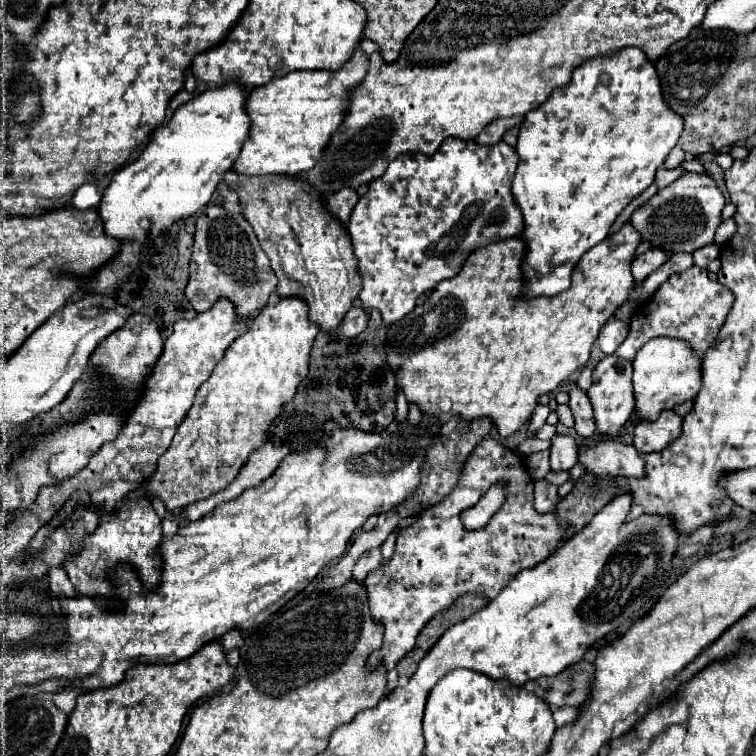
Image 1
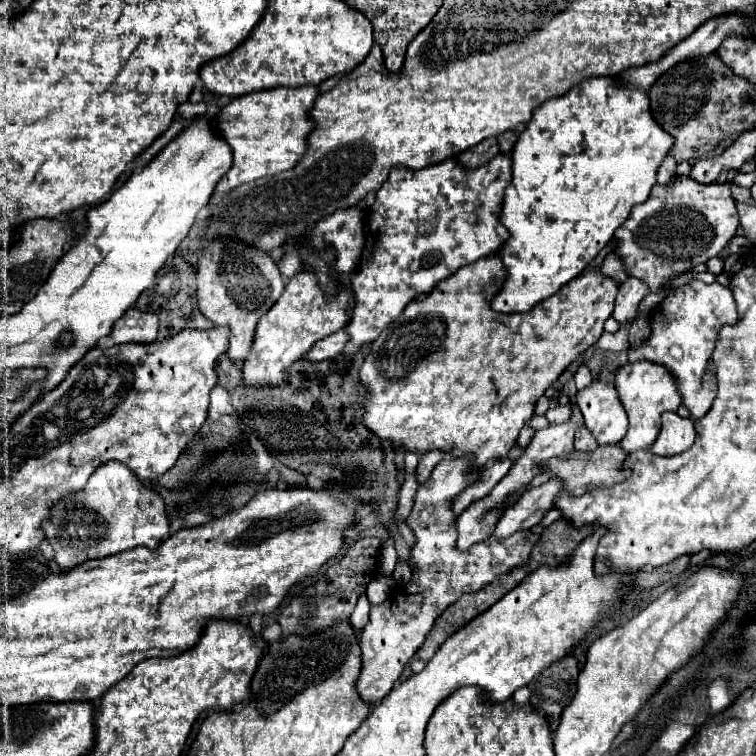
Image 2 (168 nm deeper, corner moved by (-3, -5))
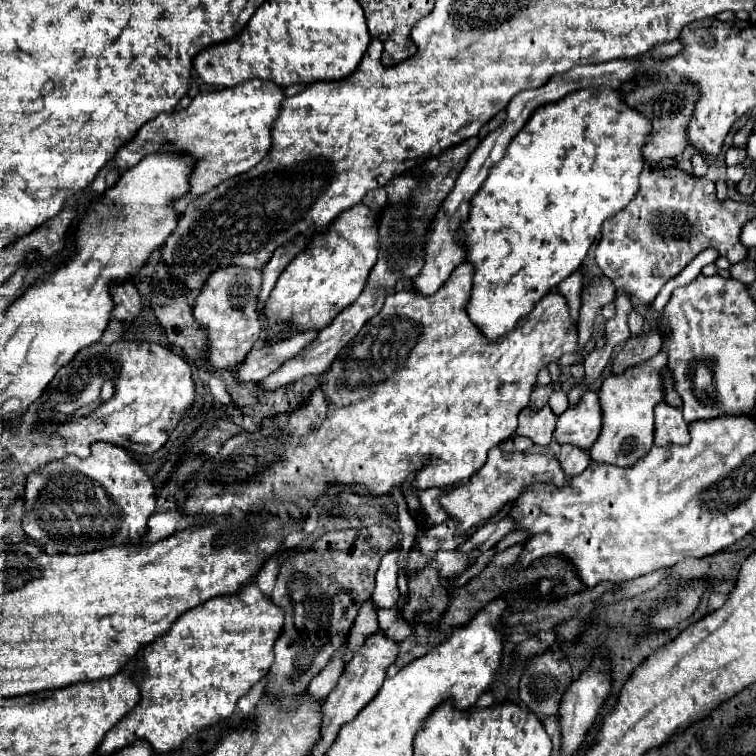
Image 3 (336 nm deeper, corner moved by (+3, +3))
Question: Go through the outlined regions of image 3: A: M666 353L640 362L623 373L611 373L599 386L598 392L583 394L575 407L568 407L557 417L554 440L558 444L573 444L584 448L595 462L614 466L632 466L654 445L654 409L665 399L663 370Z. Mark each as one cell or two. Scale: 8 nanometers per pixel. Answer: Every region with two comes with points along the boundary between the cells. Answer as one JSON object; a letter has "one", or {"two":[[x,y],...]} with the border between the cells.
{"A":{"two":[[598,392],[598,400],[602,410],[601,428],[596,440],[588,450]]}}

